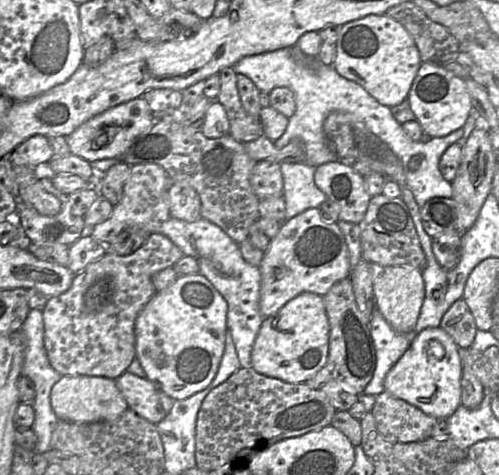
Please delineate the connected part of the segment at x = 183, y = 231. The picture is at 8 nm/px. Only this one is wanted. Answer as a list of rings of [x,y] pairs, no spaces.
[[[202,217],[195,222],[169,218],[161,225],[159,233],[180,248],[184,256],[193,257],[198,263],[199,274],[207,278],[226,300],[227,329],[234,341],[240,366],[251,367],[251,352],[264,320],[259,307],[261,286],[259,267],[248,264],[242,257],[239,244],[220,227]]]

